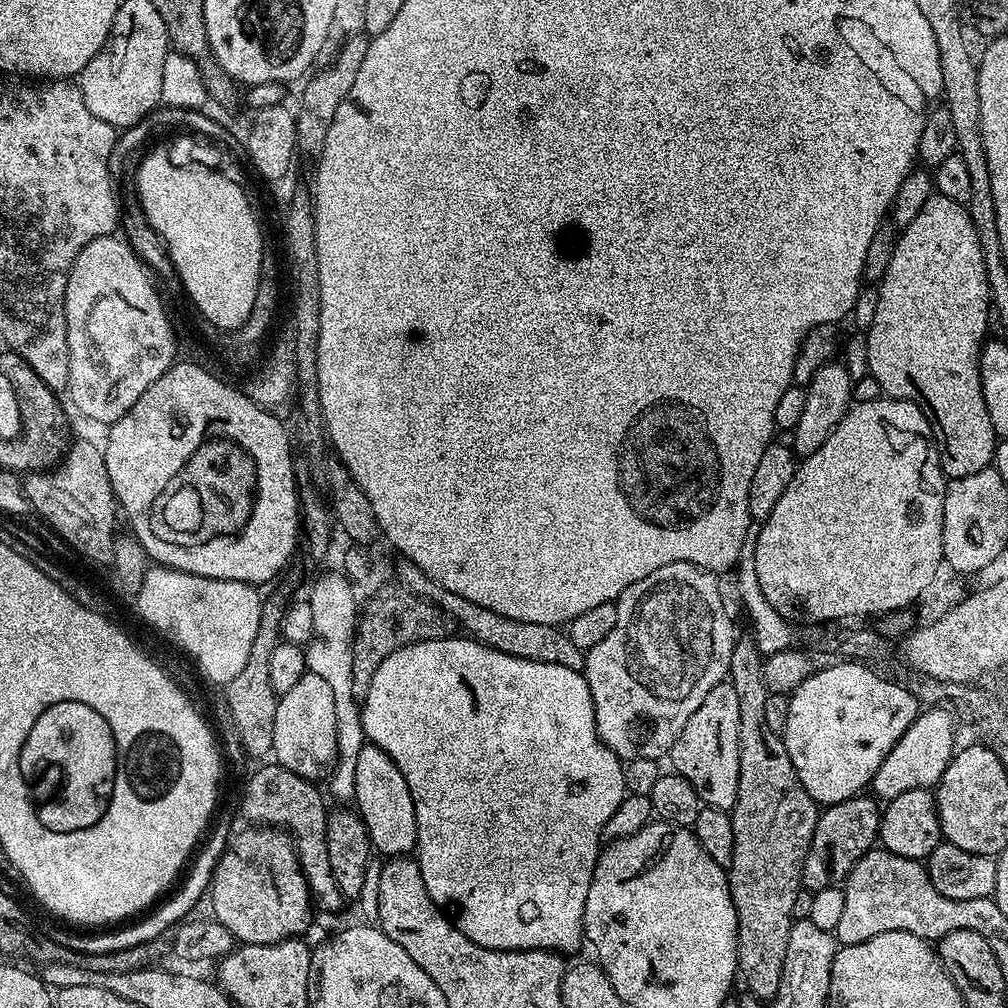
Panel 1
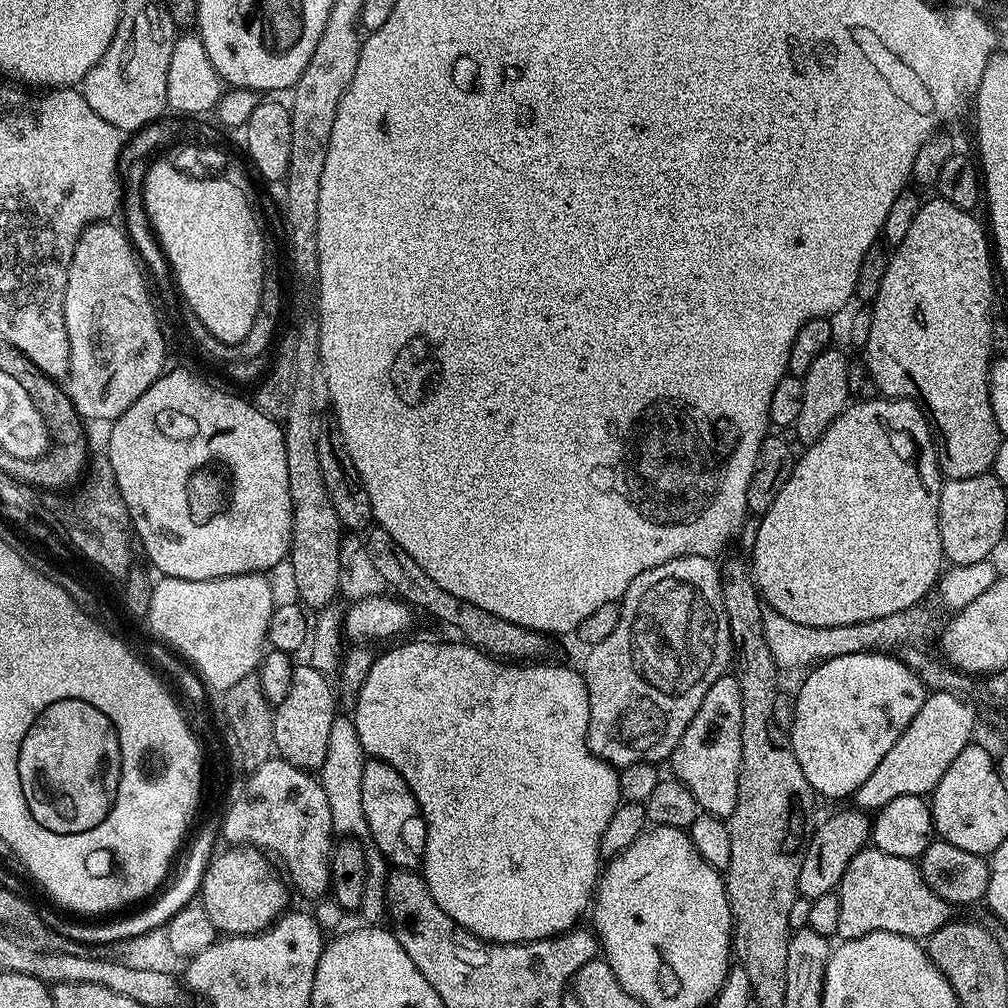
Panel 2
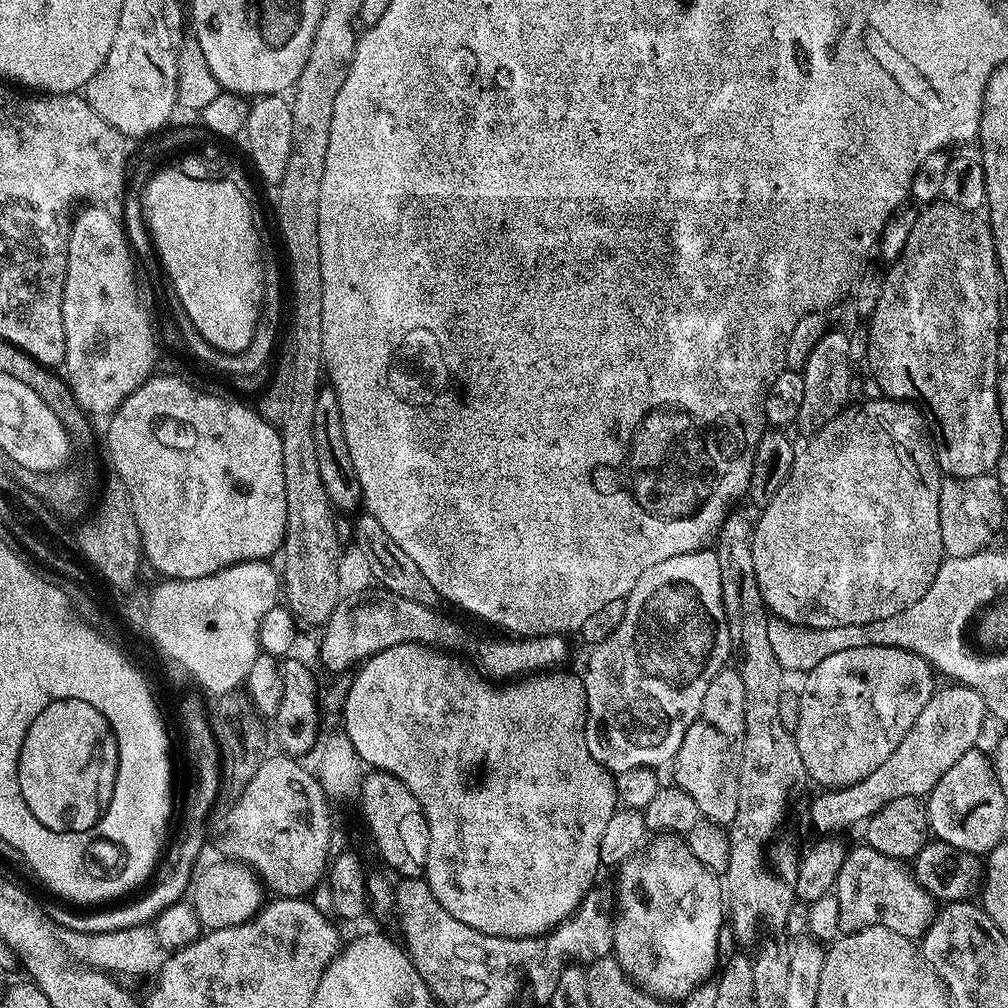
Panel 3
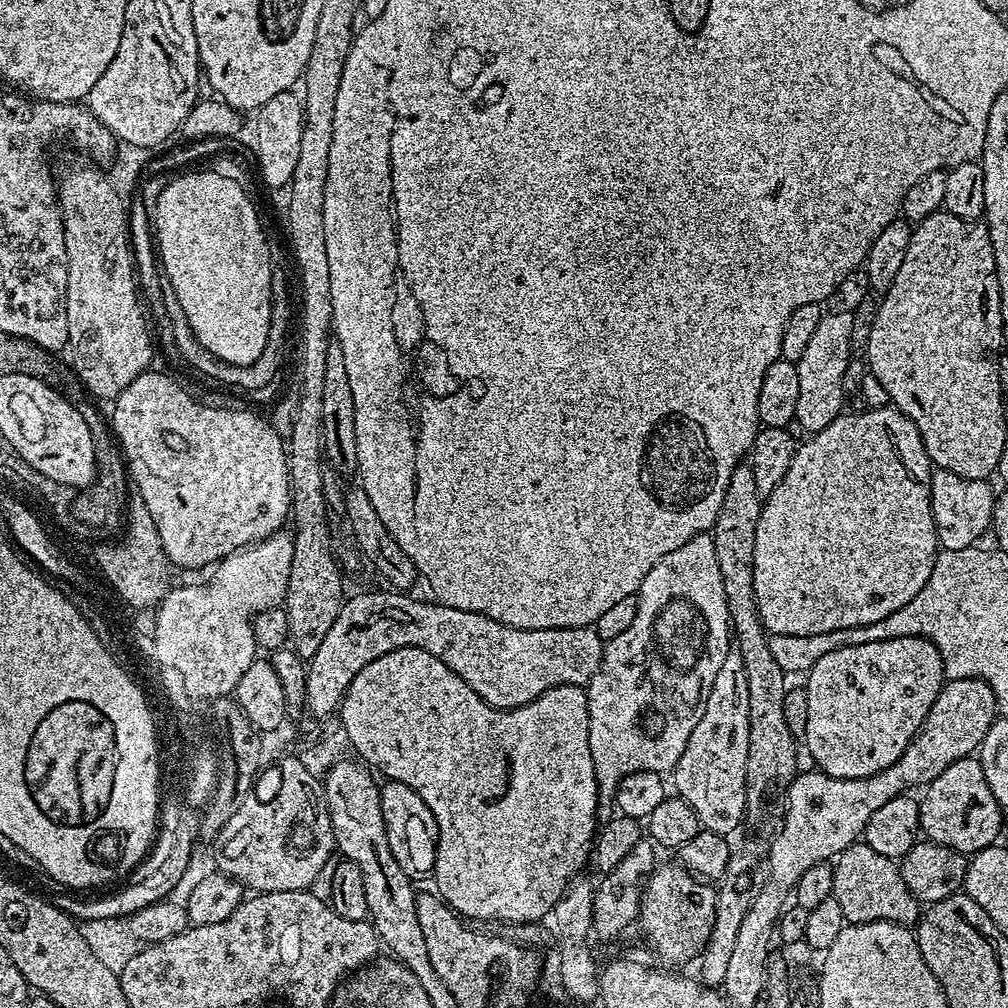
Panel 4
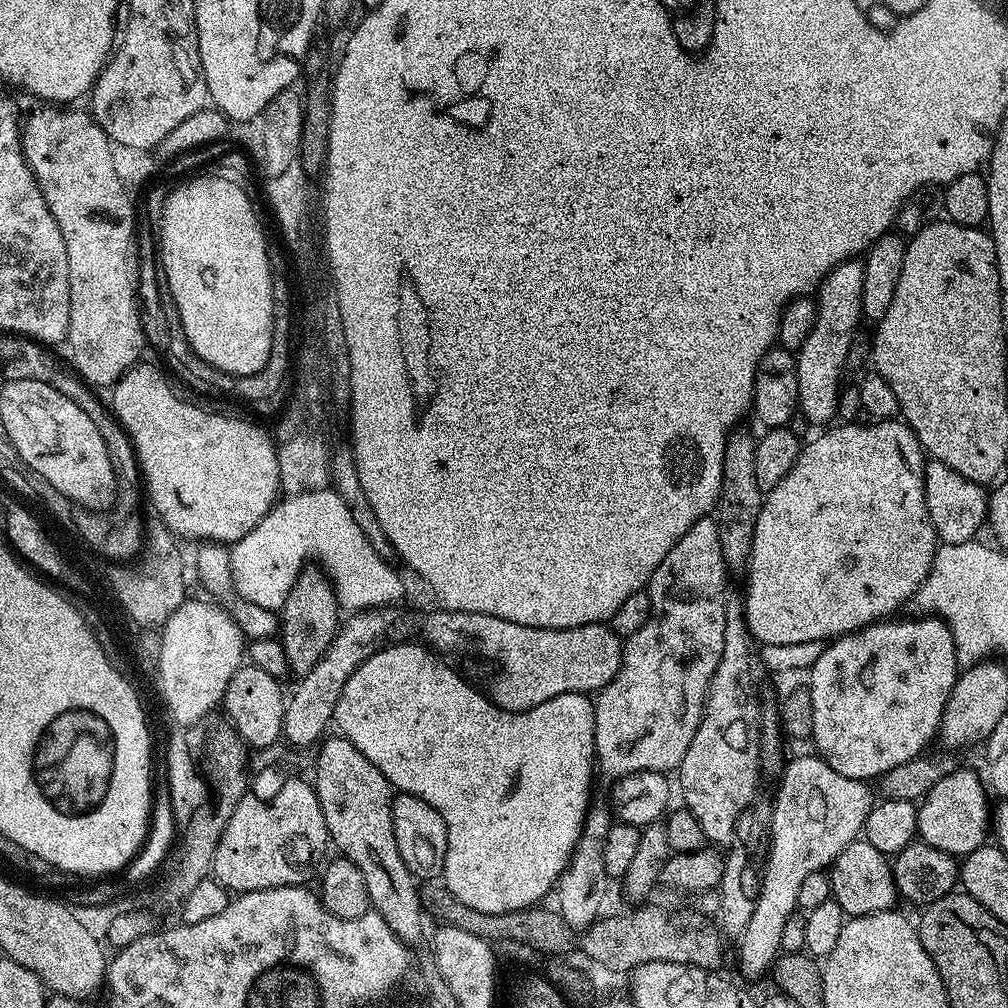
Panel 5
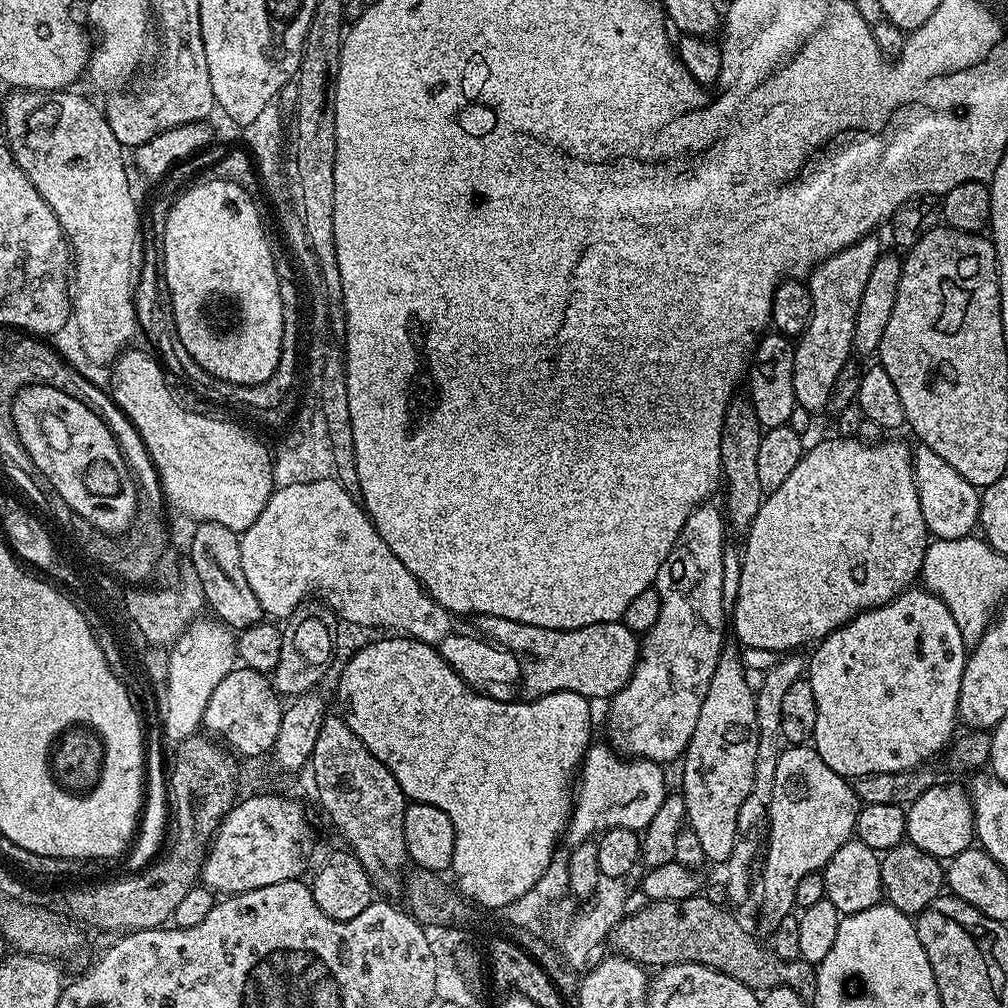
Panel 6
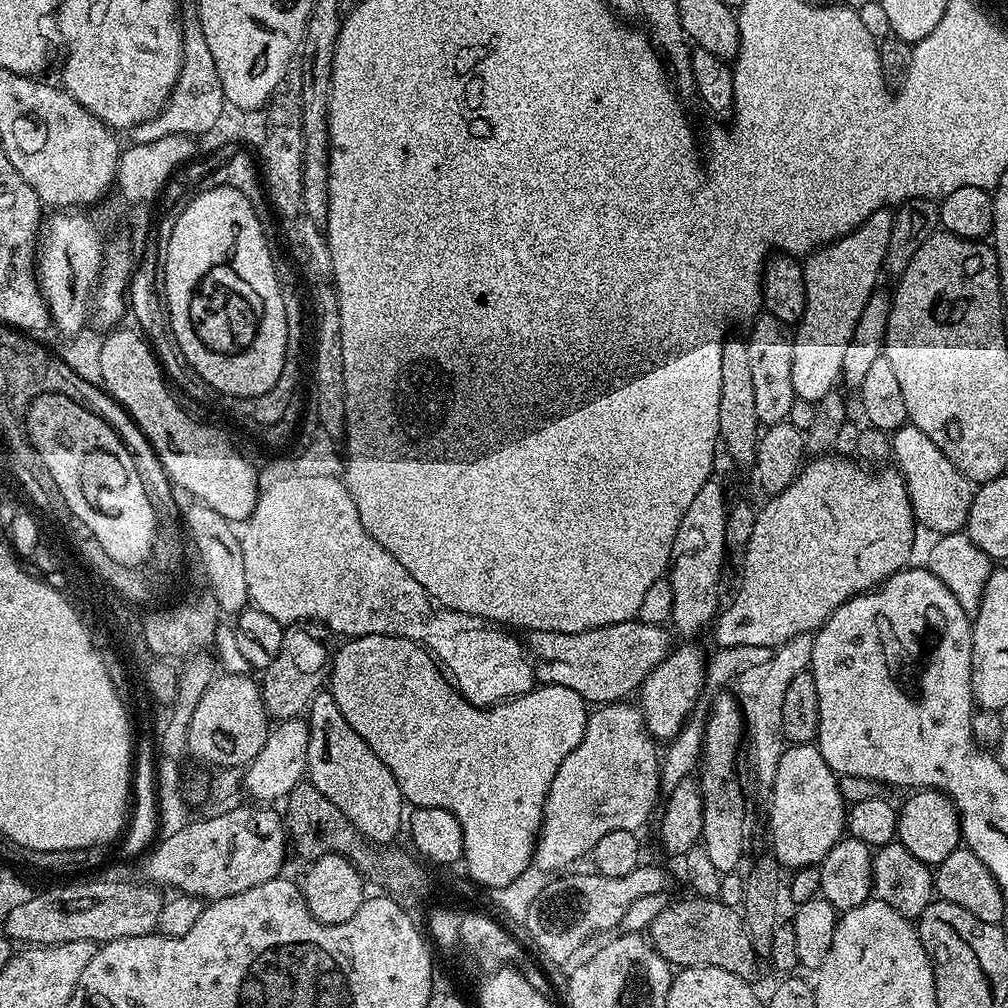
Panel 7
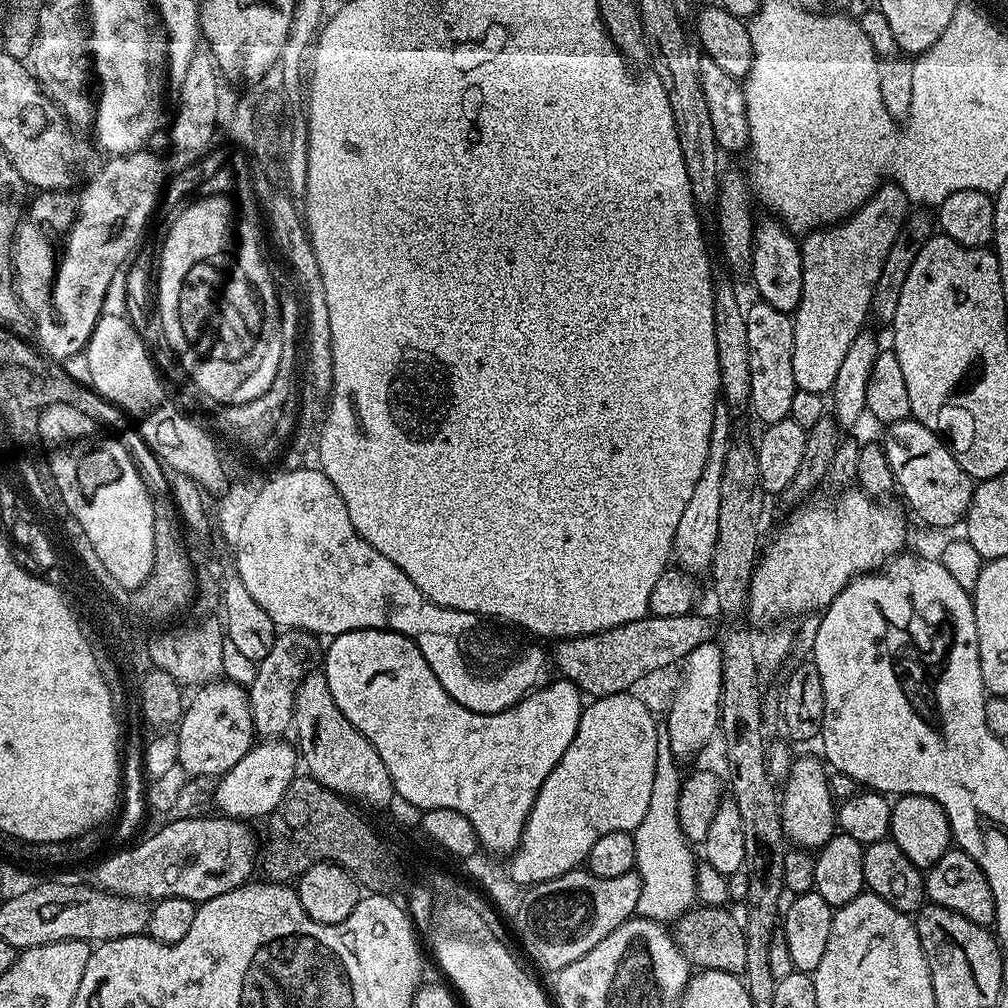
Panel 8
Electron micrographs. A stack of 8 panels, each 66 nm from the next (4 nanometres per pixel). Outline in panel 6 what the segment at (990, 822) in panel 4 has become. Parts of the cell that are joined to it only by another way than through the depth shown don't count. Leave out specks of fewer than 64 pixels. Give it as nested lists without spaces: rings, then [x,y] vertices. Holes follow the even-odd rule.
[[[956,782],[936,784],[906,808],[907,843],[918,846],[918,850],[935,856],[941,862],[947,862],[962,854],[962,850],[973,847],[976,835],[971,795],[958,785]]]

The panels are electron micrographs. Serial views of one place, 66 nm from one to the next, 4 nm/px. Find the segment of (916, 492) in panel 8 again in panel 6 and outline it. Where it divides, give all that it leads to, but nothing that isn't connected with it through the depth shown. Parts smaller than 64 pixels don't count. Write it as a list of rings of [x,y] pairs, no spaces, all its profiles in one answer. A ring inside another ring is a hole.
[[[917,443],[912,452],[912,472],[916,476],[918,502],[922,506],[922,518],[929,533],[937,540],[962,538],[973,535],[980,523],[980,492],[950,462],[944,461],[939,454],[934,454],[930,446]]]

